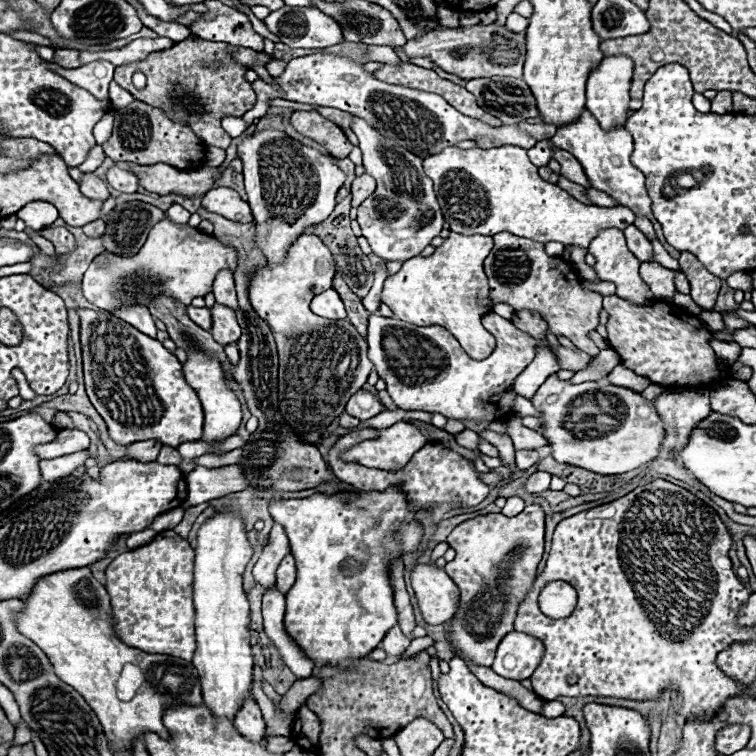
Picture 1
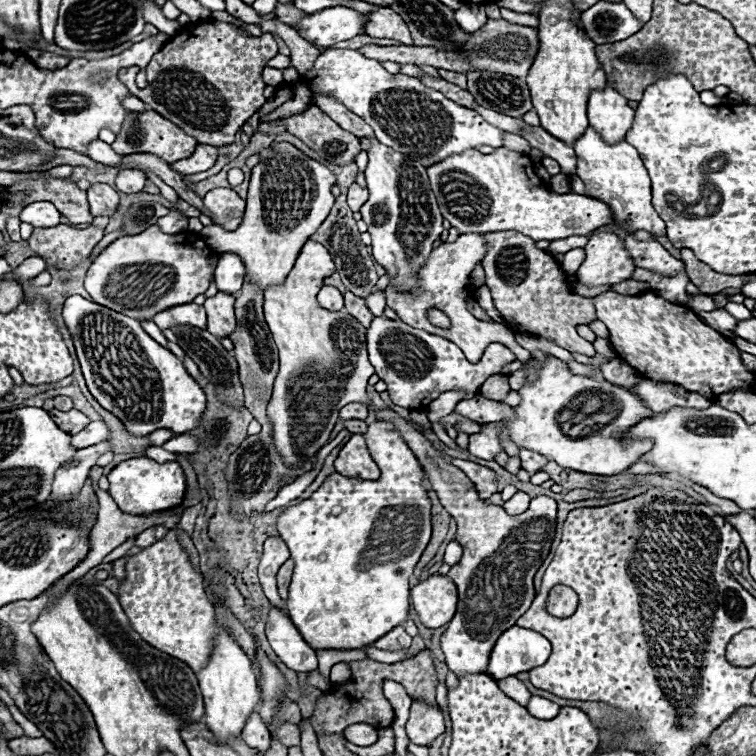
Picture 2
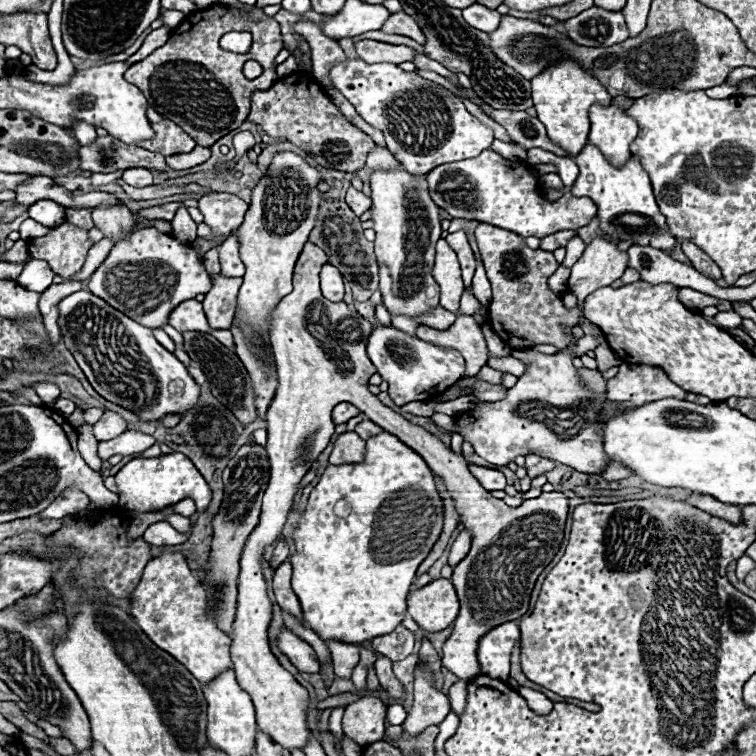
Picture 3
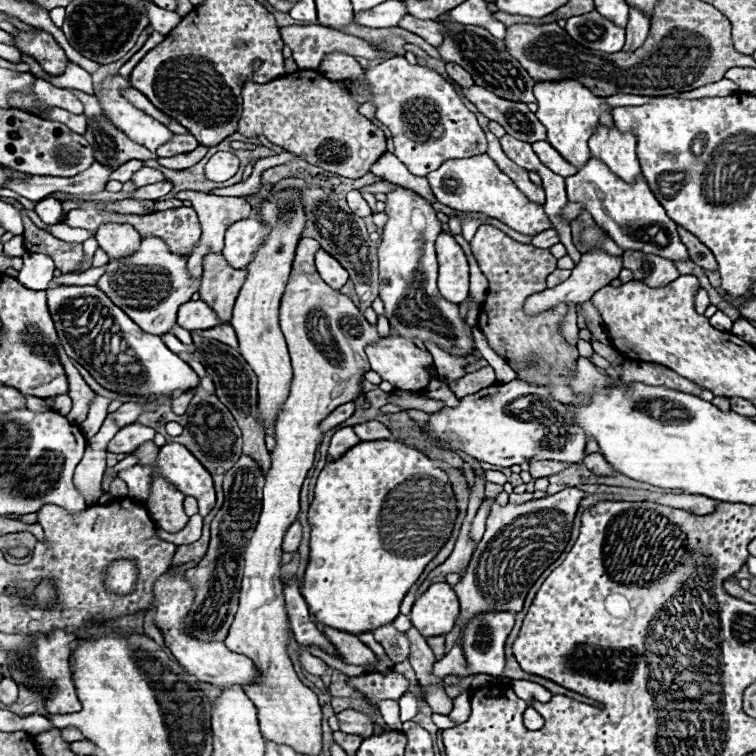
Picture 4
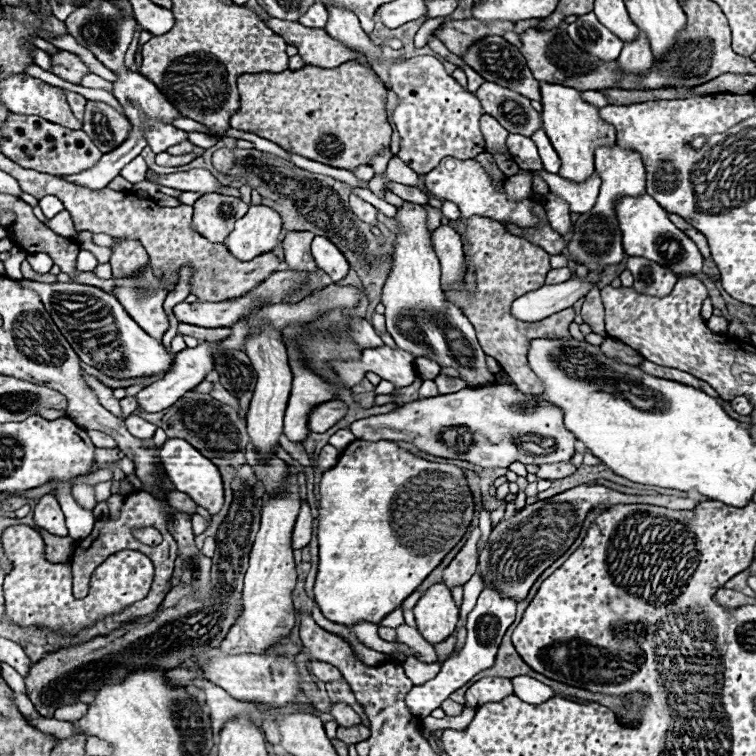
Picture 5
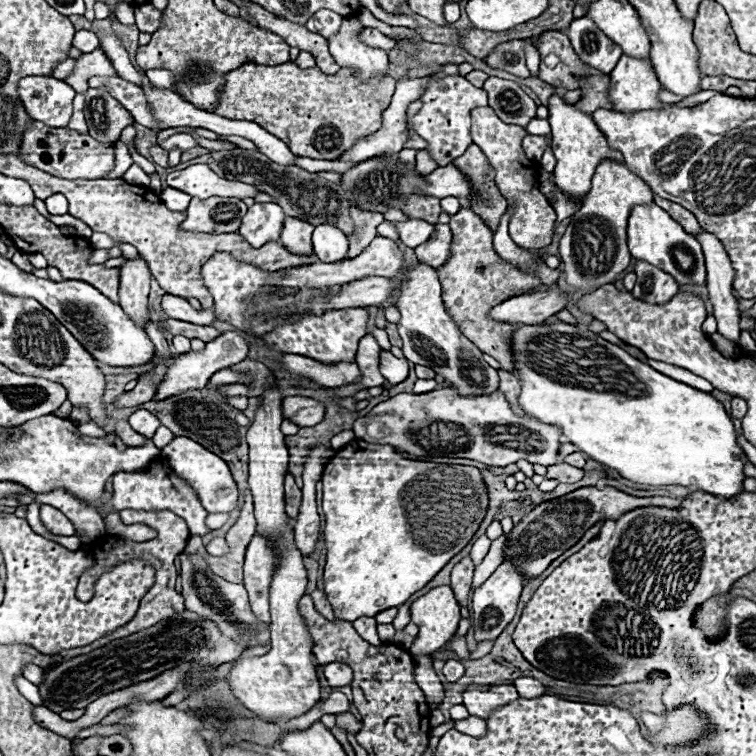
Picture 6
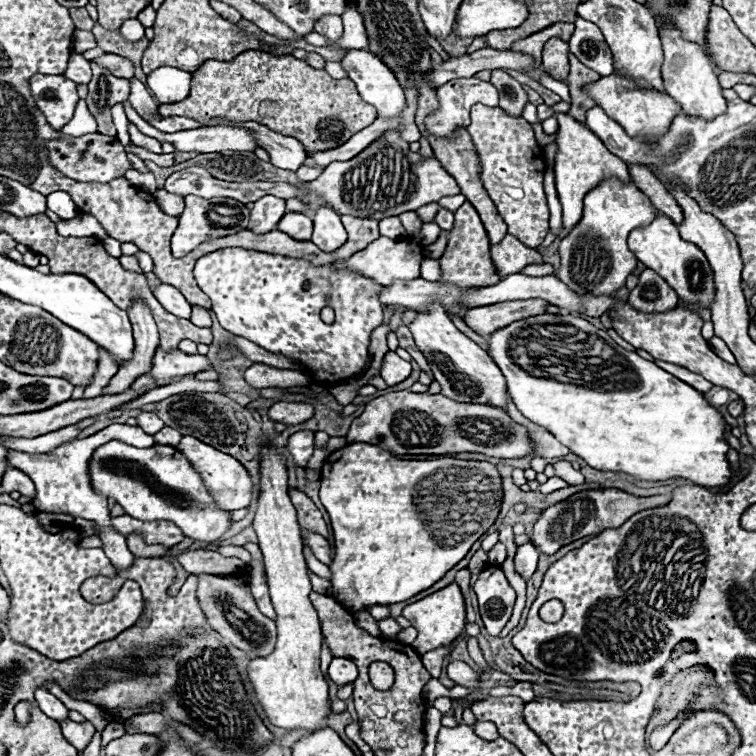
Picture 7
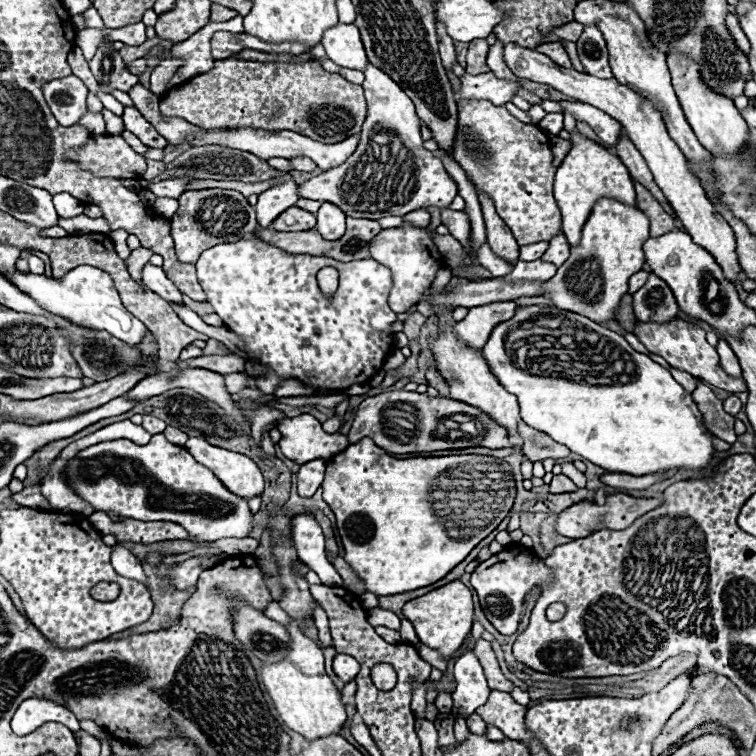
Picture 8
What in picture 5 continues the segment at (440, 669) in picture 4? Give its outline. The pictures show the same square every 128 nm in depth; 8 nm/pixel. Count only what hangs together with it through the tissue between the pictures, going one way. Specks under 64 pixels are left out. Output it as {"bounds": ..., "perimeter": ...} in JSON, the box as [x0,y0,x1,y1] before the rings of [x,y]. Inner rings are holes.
{"bounds":[402,656,442,686],"perimeter":[[[412,656],[406,658],[406,662],[404,662],[402,666],[404,666],[404,670],[406,670],[406,676],[408,676],[416,686],[428,682],[430,678],[436,678],[438,670],[442,668],[440,662],[434,662],[434,664],[420,664],[420,662],[416,662],[416,658],[412,658]]]}

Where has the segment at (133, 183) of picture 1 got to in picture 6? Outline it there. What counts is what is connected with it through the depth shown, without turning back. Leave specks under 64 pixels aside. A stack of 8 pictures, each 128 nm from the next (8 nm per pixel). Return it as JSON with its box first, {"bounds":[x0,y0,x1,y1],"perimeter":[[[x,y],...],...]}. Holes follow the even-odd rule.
{"bounds":[168,164,258,198],"perimeter":[[[194,164],[184,170],[168,174],[168,186],[180,192],[186,192],[196,198],[208,196],[228,196],[228,198],[246,198],[256,196],[258,190],[254,186],[246,186],[244,182],[230,182],[214,174],[206,164]]]}

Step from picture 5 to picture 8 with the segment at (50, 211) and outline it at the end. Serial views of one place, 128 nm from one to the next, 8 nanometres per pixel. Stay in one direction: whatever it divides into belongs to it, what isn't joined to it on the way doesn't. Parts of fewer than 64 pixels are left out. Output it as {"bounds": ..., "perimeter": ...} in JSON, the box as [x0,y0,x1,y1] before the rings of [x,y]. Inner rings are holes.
{"bounds":[54,192,86,218],"perimeter":[[[62,192],[62,194],[56,194],[54,196],[54,206],[56,206],[58,216],[62,216],[62,218],[74,218],[74,216],[80,216],[84,212],[84,206],[86,204],[84,202],[78,202],[70,194]]]}

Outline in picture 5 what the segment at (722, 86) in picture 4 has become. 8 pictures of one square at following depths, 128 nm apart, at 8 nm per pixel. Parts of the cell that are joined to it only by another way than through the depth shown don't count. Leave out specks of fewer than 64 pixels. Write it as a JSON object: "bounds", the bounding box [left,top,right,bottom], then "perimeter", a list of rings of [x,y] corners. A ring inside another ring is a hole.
{"bounds":[582,90,610,108],"perimeter":[[[588,90],[588,92],[582,92],[582,98],[584,98],[584,100],[588,100],[590,104],[598,106],[598,108],[610,106],[610,100],[608,100],[602,92],[592,92],[592,90]]]}

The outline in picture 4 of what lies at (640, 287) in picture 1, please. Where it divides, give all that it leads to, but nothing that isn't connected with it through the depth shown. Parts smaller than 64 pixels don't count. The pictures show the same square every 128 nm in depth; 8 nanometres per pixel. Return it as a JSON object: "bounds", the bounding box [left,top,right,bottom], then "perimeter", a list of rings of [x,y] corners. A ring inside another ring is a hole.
{"bounds":[524,250,622,314],"perimeter":[[[590,250],[586,254],[582,254],[580,262],[572,268],[572,274],[568,280],[564,280],[562,284],[554,286],[554,288],[546,288],[542,294],[534,294],[524,302],[524,312],[526,314],[540,314],[544,310],[550,310],[552,306],[560,304],[560,302],[574,302],[574,304],[584,304],[592,298],[594,292],[598,292],[602,286],[610,284],[614,278],[618,278],[622,270],[622,258],[620,256],[610,256],[604,250]]]}

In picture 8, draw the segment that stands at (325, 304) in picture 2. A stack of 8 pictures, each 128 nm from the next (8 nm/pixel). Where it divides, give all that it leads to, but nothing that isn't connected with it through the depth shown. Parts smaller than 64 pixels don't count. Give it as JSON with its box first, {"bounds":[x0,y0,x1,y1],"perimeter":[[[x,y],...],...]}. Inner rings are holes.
{"bounds":[316,202,346,240],"perimeter":[[[324,202],[320,206],[320,210],[316,212],[316,218],[318,218],[316,230],[326,240],[342,238],[342,234],[346,232],[346,216],[344,216],[344,212],[338,206],[330,204],[330,202]]]}

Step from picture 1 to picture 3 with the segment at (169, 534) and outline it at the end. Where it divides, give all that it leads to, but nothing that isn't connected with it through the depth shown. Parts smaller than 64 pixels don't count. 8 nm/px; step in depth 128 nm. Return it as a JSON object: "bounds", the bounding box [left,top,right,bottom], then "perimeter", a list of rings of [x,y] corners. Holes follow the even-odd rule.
{"bounds":[130,552,232,684],"perimeter":[[[162,552],[160,556],[154,556],[146,564],[138,584],[140,586],[130,596],[130,614],[156,646],[182,662],[202,684],[232,666],[228,634],[218,630],[214,616],[208,614],[206,590],[192,576],[192,570],[180,552]]]}

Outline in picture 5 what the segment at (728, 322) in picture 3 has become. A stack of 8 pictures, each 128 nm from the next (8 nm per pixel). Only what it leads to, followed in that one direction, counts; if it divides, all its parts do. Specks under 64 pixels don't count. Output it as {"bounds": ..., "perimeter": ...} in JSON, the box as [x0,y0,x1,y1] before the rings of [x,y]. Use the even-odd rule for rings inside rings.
{"bounds":[708,316,728,334],"perimeter":[[[712,316],[708,320],[708,328],[714,332],[714,334],[724,334],[728,330],[728,320],[724,316]]]}

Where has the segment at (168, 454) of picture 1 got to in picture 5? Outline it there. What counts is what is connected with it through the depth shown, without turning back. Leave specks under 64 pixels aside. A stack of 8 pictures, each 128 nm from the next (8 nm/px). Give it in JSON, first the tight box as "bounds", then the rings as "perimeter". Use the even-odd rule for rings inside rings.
{"bounds":[86,414,156,448],"perimeter":[[[134,414],[124,420],[124,426],[130,430],[130,434],[134,434],[136,438],[142,438],[142,440],[152,438],[152,436],[154,436],[154,430],[156,430],[154,424],[150,424],[150,422],[146,422],[144,418],[134,416]],[[86,430],[86,432],[88,432],[88,436],[92,438],[92,442],[94,442],[96,448],[118,448],[118,444],[114,442],[114,438],[110,438],[108,434],[104,434],[104,432],[94,432],[94,430]]]}

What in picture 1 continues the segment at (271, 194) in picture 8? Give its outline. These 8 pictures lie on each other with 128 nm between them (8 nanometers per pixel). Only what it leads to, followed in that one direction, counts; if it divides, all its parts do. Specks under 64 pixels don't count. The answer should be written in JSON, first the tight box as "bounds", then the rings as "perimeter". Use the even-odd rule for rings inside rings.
{"bounds":[214,270,238,310],"perimeter":[[[222,270],[214,280],[214,296],[216,302],[222,302],[224,306],[230,306],[232,310],[238,310],[236,304],[236,290],[234,290],[234,276],[228,270]]]}

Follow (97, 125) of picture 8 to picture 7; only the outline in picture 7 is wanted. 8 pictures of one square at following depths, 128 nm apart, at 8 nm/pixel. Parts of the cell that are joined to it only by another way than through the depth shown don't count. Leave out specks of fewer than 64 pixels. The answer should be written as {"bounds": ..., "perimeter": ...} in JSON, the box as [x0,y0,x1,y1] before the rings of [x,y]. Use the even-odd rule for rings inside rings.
{"bounds":[62,99,98,136],"perimeter":[[[80,99],[78,101],[78,106],[76,106],[76,112],[74,112],[72,120],[62,128],[62,132],[68,134],[68,136],[84,136],[84,134],[98,132],[96,120],[94,120],[92,114],[88,114],[85,100]]]}

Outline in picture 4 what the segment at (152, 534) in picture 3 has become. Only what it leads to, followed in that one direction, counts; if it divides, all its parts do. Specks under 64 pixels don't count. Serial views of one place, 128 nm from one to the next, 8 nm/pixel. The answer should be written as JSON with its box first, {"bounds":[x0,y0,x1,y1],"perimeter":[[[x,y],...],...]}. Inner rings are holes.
{"bounds":[156,514,202,546],"perimeter":[[[194,514],[194,516],[190,518],[188,526],[182,528],[180,532],[170,534],[170,532],[166,532],[166,530],[162,530],[162,528],[156,528],[156,534],[158,534],[160,538],[166,538],[168,542],[174,542],[176,546],[192,544],[192,542],[196,542],[196,540],[200,538],[200,534],[202,534],[202,516],[200,516],[200,514]]]}

